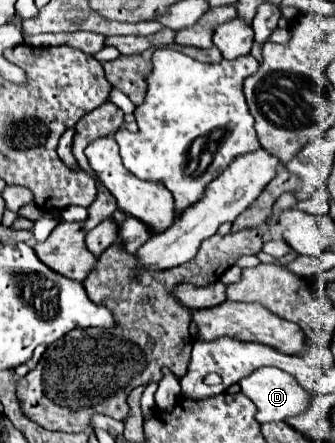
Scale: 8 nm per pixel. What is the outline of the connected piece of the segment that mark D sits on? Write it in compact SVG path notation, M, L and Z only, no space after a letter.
M258 368L250 376L246 376L246 380L240 382L240 388L242 388L242 394L246 394L256 404L258 408L256 420L260 424L280 422L280 420L288 420L290 416L298 416L306 412L306 408L310 408L310 400L314 398L312 392L306 392L306 388L302 388L294 380L294 376L290 376L288 372L282 372L280 368Z

